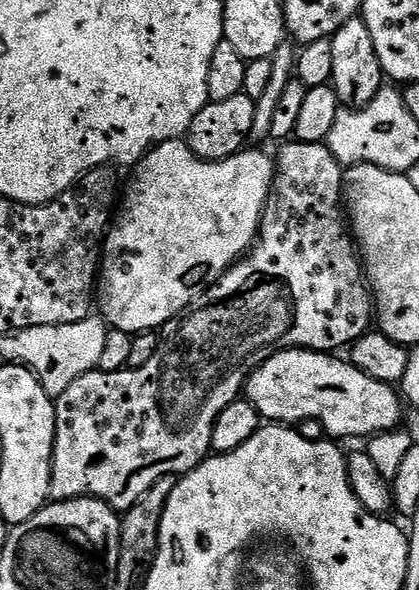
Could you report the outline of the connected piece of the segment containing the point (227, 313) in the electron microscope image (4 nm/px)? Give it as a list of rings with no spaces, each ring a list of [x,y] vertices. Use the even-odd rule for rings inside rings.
[[[287,140],[282,143],[283,146],[279,150],[279,158],[274,159],[275,164],[275,181],[273,183],[273,193],[267,200],[267,207],[263,210],[263,221],[259,224],[259,237],[254,246],[251,247],[249,253],[240,258],[234,266],[228,268],[228,270],[219,277],[214,284],[209,287],[203,294],[202,298],[196,298],[186,310],[177,318],[171,319],[166,322],[164,326],[158,331],[159,347],[157,352],[153,352],[153,360],[149,360],[149,364],[145,364],[140,370],[132,370],[130,368],[124,368],[122,370],[116,370],[114,374],[107,374],[105,371],[98,368],[91,370],[85,376],[81,376],[77,380],[73,380],[73,384],[69,384],[69,388],[65,388],[65,392],[61,392],[61,396],[54,399],[55,403],[55,443],[53,444],[53,460],[51,461],[51,498],[57,502],[64,502],[70,498],[99,498],[103,502],[107,502],[117,512],[125,512],[130,506],[135,504],[135,501],[139,499],[142,494],[150,494],[153,484],[157,484],[157,480],[161,480],[161,476],[169,476],[174,474],[176,476],[182,476],[198,468],[202,462],[208,457],[211,450],[211,437],[213,436],[213,424],[217,424],[217,416],[221,416],[221,412],[229,404],[233,404],[244,393],[247,380],[250,378],[252,372],[256,370],[265,360],[269,360],[278,354],[280,350],[318,350],[320,352],[339,352],[339,349],[350,347],[351,343],[356,342],[358,338],[368,333],[370,324],[373,322],[373,295],[369,289],[368,283],[365,281],[365,271],[362,261],[357,253],[356,243],[353,241],[352,235],[349,233],[348,223],[345,221],[345,203],[343,200],[343,175],[345,173],[344,167],[335,159],[331,149],[322,142],[301,142],[298,140]]]

